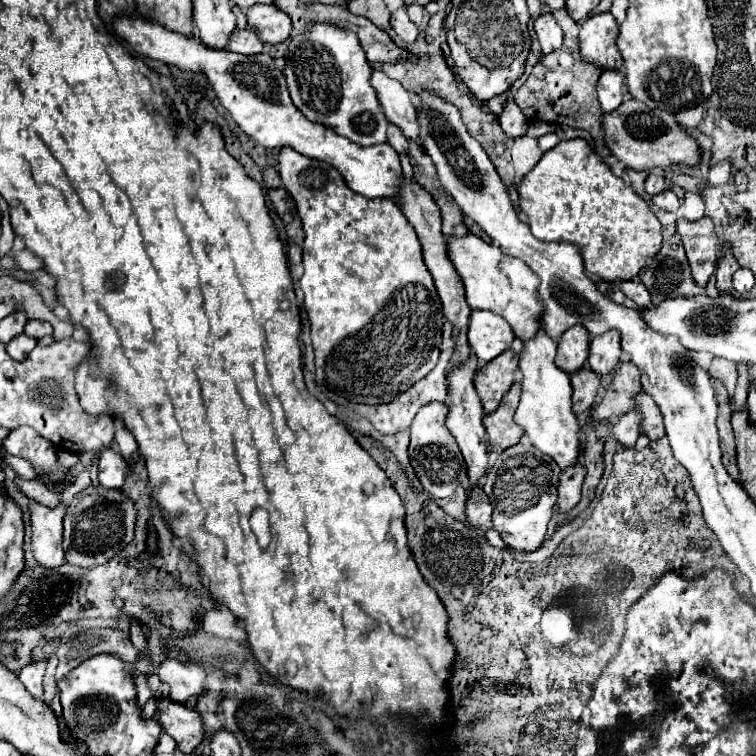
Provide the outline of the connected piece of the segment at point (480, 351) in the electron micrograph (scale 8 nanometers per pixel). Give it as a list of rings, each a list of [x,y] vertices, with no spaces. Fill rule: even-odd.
[[[473,310],[469,316],[469,330],[467,330],[469,346],[479,358],[479,362],[489,362],[501,352],[511,348],[515,340],[507,320],[499,314],[487,310]]]

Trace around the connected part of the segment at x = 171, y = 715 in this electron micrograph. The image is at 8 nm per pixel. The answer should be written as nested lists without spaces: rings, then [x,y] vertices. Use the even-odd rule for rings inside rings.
[[[163,698],[159,702],[159,710],[155,718],[163,724],[165,732],[175,738],[179,750],[183,754],[191,754],[199,742],[205,738],[205,728],[201,722],[201,714],[185,704],[173,702],[171,698]]]

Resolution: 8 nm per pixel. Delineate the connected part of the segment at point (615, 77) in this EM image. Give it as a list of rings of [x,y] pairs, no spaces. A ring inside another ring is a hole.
[[[621,70],[603,72],[597,84],[597,94],[605,114],[613,112],[613,108],[617,108],[623,102],[623,86],[625,86],[625,74]]]

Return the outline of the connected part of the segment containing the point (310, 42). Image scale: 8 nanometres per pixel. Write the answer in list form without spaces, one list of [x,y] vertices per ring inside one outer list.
[[[311,24],[311,28],[303,34],[291,38],[287,48],[287,66],[285,78],[289,86],[289,94],[293,104],[305,114],[307,120],[319,122],[327,128],[333,128],[337,134],[349,138],[361,146],[373,146],[387,142],[387,126],[389,120],[385,118],[381,104],[377,100],[377,92],[371,86],[371,66],[365,58],[365,52],[357,40],[357,36],[347,28],[337,28],[335,24]]]

